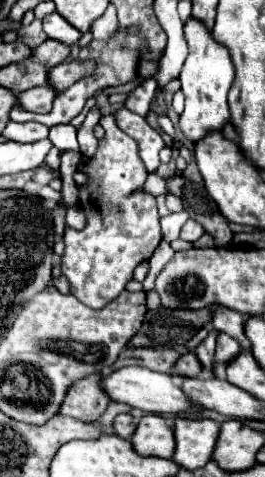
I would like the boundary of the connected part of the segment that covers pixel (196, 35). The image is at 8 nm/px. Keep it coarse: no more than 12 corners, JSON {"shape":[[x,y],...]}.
{"shape":[[202,20],[184,32],[180,130],[196,142],[228,122],[230,52]]}

